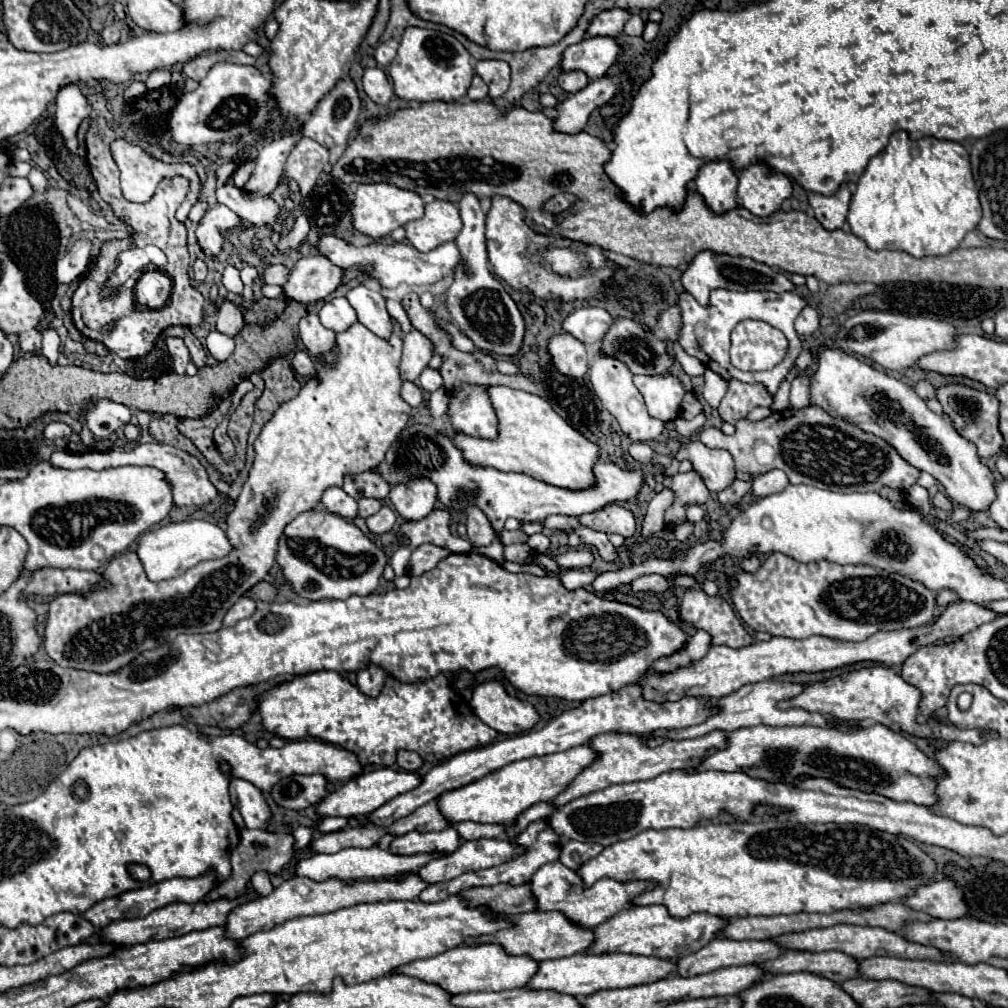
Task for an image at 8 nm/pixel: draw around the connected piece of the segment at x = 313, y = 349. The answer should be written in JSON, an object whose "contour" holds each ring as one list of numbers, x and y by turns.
{"contour":[[307,314,299,320,299,338,303,340,309,354,321,358,335,346,335,332,319,322,317,314]]}

